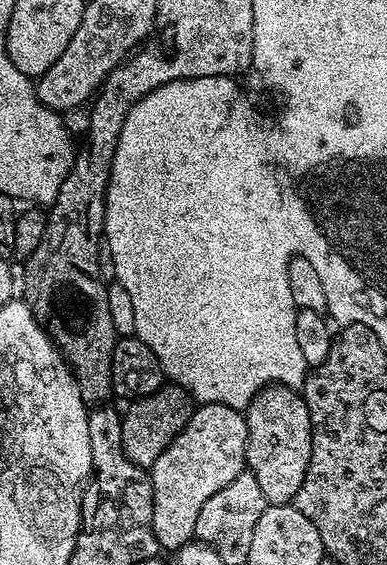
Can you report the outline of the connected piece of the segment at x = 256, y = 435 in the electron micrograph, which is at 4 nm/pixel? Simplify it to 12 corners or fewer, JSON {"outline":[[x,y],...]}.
{"outline":[[265,386],[248,406],[247,469],[268,505],[302,488],[304,395]]}

